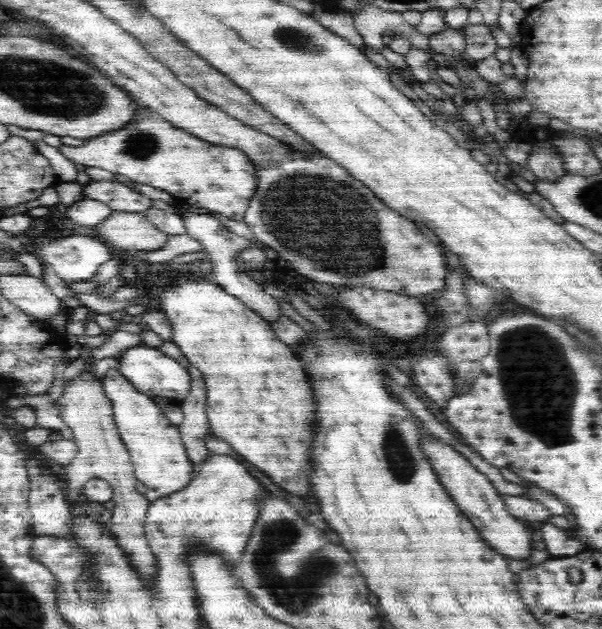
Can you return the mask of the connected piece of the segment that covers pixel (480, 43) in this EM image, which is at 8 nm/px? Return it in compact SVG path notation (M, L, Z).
M467 23L460 28L464 32L465 52L474 62L485 60L497 50L497 43L488 25Z

